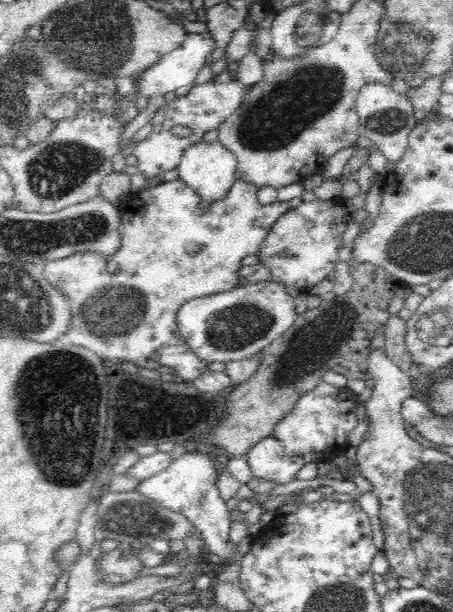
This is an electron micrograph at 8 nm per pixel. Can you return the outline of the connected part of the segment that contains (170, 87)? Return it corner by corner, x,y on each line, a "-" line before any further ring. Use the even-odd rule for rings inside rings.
211,33
204,38
189,34
183,46
171,51
165,57
159,59
157,63
153,63
151,67
144,70
143,75
137,79
139,96
146,97
149,100
151,97
165,96
167,93
174,93
180,87
194,84
199,71
210,63
211,55
216,48
215,38

